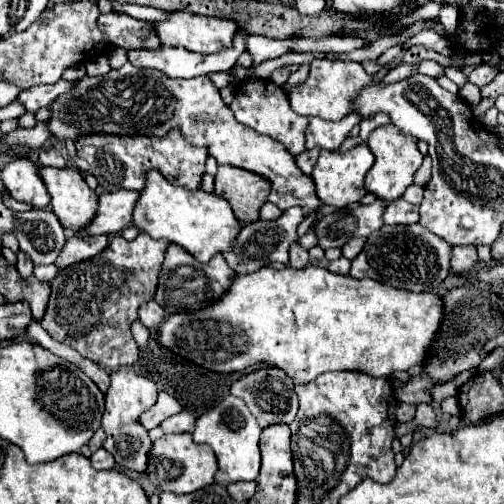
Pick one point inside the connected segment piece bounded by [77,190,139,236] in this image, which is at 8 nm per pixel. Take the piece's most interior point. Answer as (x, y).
(115, 209)

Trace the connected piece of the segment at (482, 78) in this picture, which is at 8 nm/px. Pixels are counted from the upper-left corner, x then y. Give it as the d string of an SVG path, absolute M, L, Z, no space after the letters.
M483 62L483 64L479 64L477 68L473 68L473 72L469 74L469 82L473 82L475 86L485 86L485 84L489 84L497 74L501 72L501 68L499 66L493 66L493 64L487 64L487 62Z

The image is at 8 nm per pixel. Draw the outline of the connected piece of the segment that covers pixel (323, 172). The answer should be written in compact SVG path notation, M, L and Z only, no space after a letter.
M359 144L359 146L355 146L347 152L321 150L319 160L315 164L315 170L311 174L319 200L323 204L329 204L329 206L335 206L335 208L343 208L347 204L359 202L367 194L365 188L363 188L363 178L365 178L367 170L371 170L373 162L375 162L375 156L371 154L367 144Z

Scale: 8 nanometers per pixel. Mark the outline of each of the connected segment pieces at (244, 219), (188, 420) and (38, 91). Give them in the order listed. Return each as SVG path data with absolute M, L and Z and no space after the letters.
M219 166L213 194L225 198L237 220L241 220L241 226L245 226L259 220L259 208L265 204L269 188L271 186L263 176L235 166Z
M183 410L183 412L179 412L179 414L171 416L171 418L167 418L161 424L161 428L165 430L165 434L173 434L173 432L189 432L191 434L193 426L195 426L195 416L191 412L187 412L187 410Z
M61 80L57 84L41 84L41 86L33 86L33 88L27 88L19 94L19 102L23 102L23 106L29 110L29 112L37 112L39 108L43 106L49 106L57 96L61 96L63 92L71 90L73 88L73 82L67 82L67 80Z

